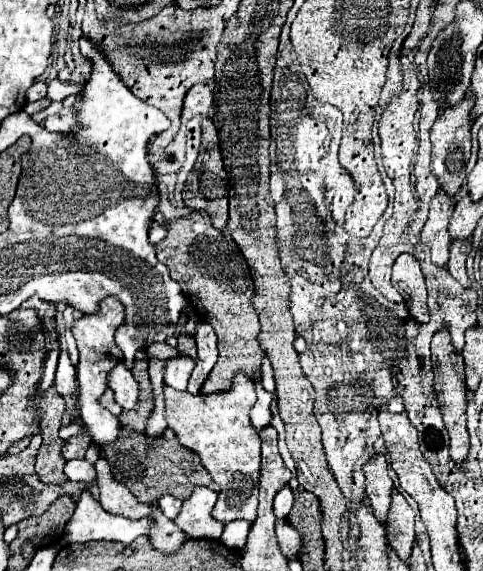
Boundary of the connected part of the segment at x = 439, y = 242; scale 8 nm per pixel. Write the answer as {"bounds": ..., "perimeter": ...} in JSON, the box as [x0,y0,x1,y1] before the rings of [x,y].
{"bounds":[421,190,455,268],"perimeter":[[[439,190],[435,194],[435,198],[431,200],[429,218],[421,230],[421,242],[431,250],[431,258],[437,268],[445,268],[445,264],[449,260],[451,238],[447,234],[447,226],[449,226],[451,214],[453,214],[453,206],[455,206],[453,200],[447,198],[447,194],[443,190]]]}

